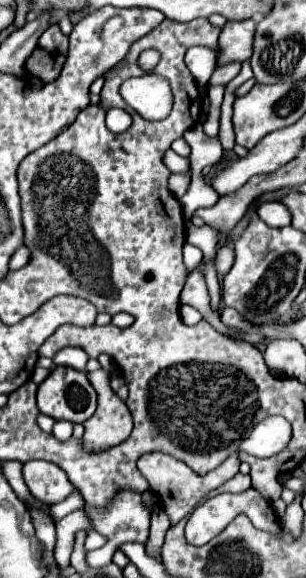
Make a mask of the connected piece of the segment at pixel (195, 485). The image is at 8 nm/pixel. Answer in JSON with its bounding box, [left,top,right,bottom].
[137,452,240,523]

